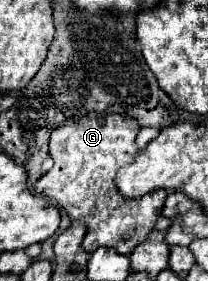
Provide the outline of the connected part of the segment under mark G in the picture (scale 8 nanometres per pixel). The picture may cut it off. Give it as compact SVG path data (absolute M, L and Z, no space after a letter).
M88 113L86 117L64 121L50 137L50 157L54 159L54 167L38 179L36 191L54 199L66 209L70 219L88 225L82 243L88 253L94 253L98 247L112 247L122 255L130 255L134 247L146 239L162 213L168 195L166 189L156 189L154 193L146 193L146 197L126 199L118 193L114 183L118 169L128 165L138 151L138 131L140 125L132 117Z

